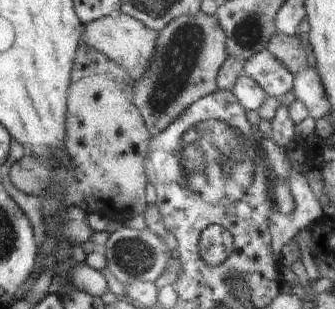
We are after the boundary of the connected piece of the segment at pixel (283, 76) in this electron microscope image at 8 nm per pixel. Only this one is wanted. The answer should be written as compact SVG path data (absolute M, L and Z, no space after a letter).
M267 49L244 61L244 73L251 76L268 96L278 99L294 86L294 75Z

